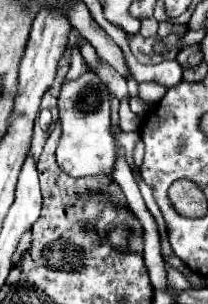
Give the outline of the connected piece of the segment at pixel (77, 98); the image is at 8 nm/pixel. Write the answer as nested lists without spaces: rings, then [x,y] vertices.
[[[86,72],[78,80],[62,84],[58,106],[62,118],[62,136],[56,150],[56,162],[60,170],[74,178],[112,174],[116,152],[110,136],[110,92],[106,84],[96,74]]]

